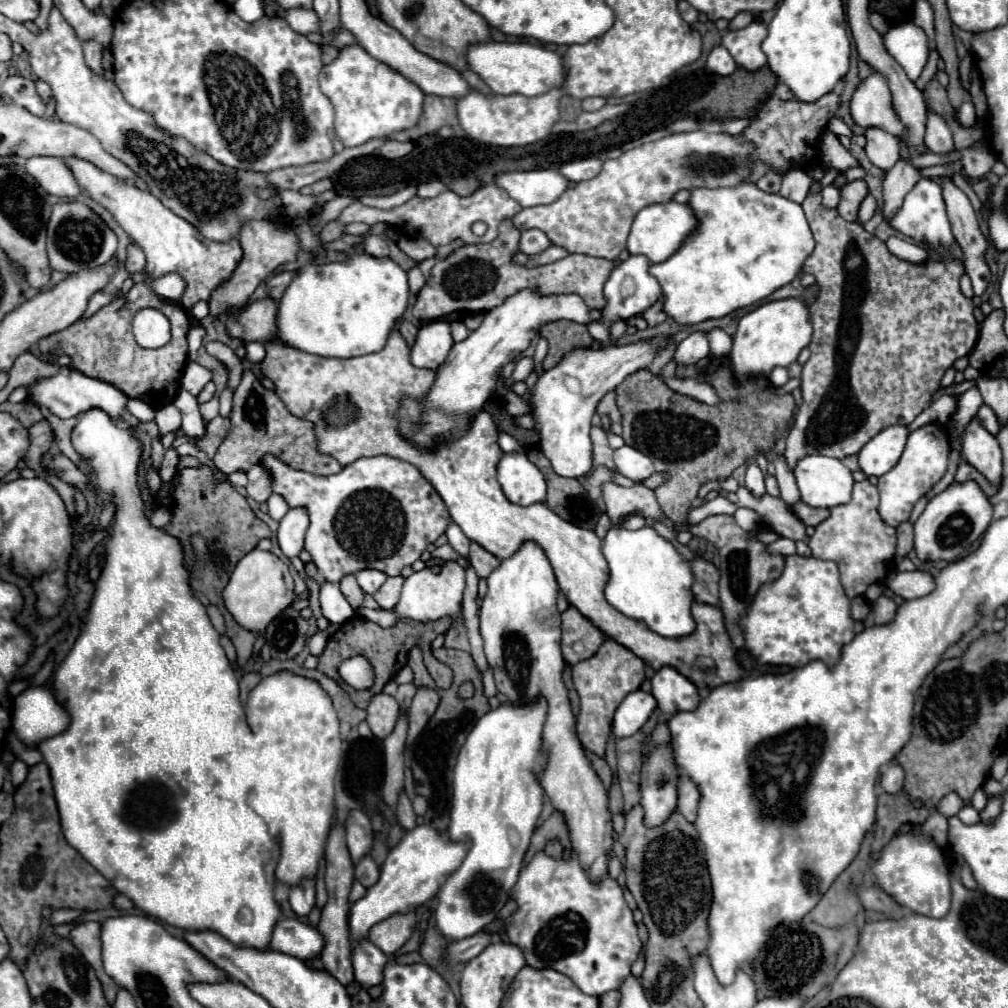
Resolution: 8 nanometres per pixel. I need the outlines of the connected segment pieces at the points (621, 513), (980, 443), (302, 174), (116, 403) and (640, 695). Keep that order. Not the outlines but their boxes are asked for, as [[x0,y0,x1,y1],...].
[[603,484,673,528],[961,420,1003,486],[267,140,385,190],[33,366,127,422],[613,690,657,738]]

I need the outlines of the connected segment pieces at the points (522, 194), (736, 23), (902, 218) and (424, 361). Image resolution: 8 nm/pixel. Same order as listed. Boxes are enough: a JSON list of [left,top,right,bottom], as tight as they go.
[[495,170,569,208],[729,12,755,30],[889,178,955,246],[411,320,453,370]]

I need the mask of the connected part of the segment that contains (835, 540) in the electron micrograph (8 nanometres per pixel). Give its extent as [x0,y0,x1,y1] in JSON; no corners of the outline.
[809,480,895,600]

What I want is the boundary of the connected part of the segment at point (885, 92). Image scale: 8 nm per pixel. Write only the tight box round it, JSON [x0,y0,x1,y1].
[851,72,905,136]

